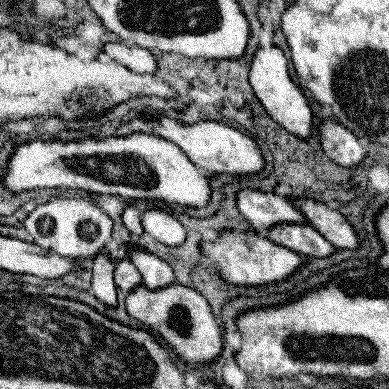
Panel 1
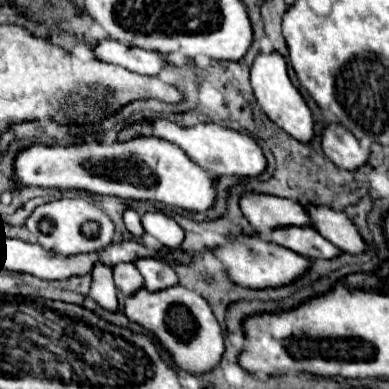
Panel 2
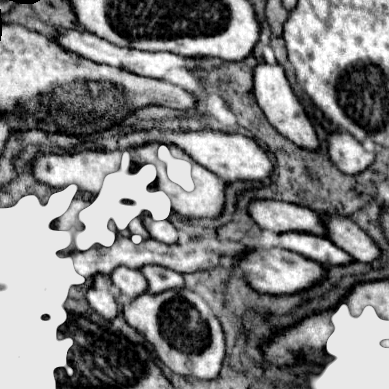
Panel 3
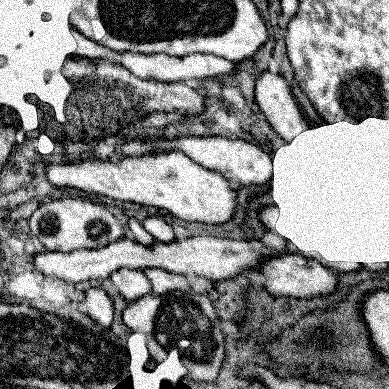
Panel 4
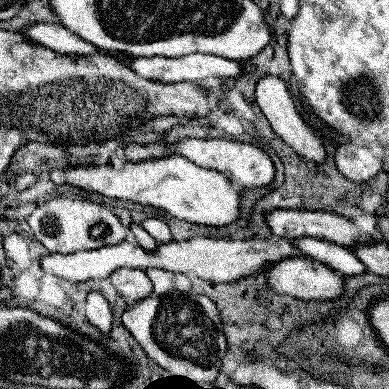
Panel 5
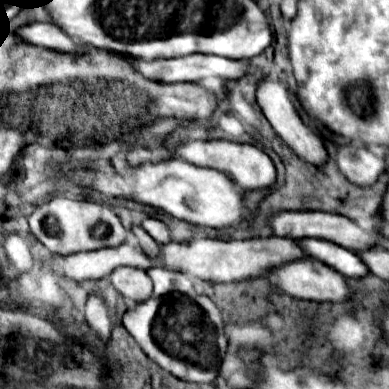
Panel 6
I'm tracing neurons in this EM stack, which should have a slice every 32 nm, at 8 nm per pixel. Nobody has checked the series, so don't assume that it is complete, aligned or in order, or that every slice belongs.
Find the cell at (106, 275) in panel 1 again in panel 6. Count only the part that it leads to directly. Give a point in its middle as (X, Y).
(96, 313)

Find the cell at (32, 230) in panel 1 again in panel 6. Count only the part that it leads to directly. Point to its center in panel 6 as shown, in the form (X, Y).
(65, 226)

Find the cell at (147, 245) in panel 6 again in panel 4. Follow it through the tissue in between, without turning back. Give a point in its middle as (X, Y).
(138, 231)

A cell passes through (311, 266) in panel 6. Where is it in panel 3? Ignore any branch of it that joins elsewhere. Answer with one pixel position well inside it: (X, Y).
(278, 272)

